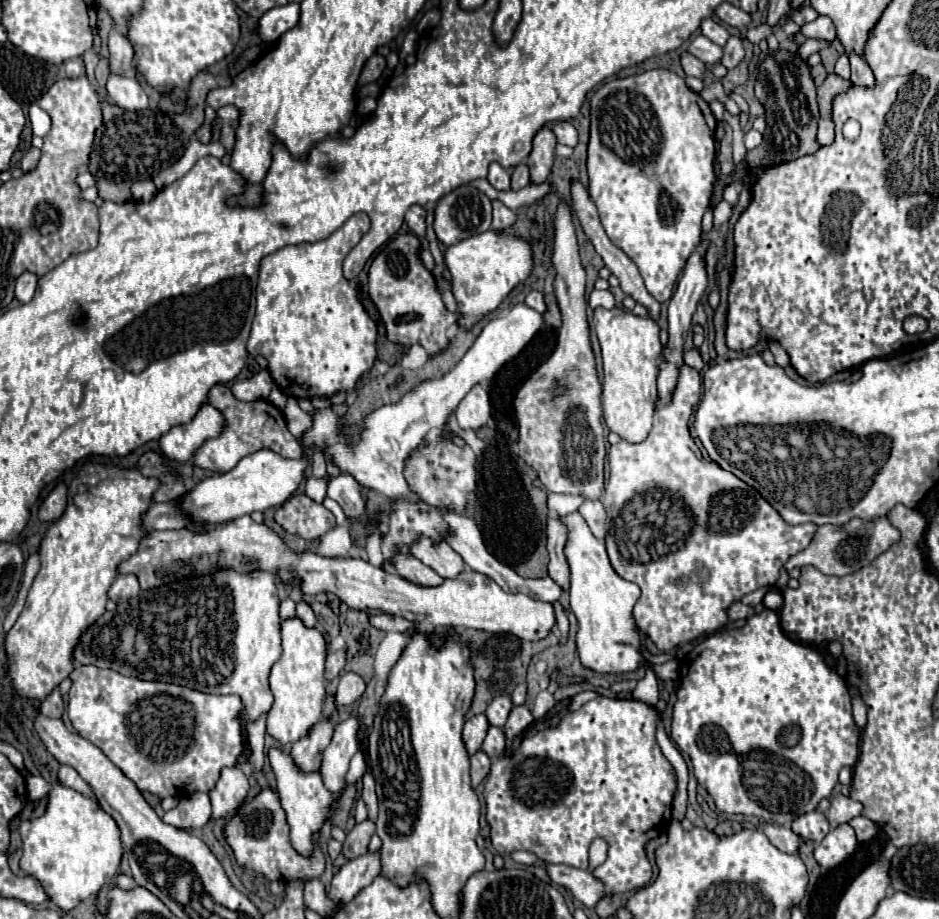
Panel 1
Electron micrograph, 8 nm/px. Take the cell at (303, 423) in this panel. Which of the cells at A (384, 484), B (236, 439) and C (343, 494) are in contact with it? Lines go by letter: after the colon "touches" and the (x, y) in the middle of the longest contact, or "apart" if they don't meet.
A: touches (309, 428)
B: touches (287, 427)
C: apart

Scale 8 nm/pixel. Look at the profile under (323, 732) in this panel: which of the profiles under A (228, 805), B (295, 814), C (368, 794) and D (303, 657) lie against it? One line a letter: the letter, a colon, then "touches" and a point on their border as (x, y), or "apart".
A: apart
B: touches (299, 766)
C: apart
D: touches (307, 733)

